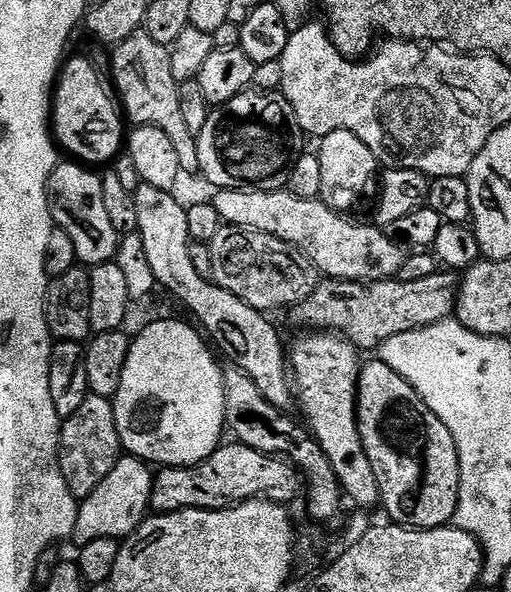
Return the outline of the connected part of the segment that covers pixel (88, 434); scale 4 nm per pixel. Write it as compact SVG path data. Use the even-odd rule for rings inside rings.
M88 395L87 400L73 413L73 417L62 420L59 432L59 464L61 473L75 494L76 499L82 501L113 473L117 461L124 454L123 442L117 433L115 420L115 405L112 400L100 395Z

